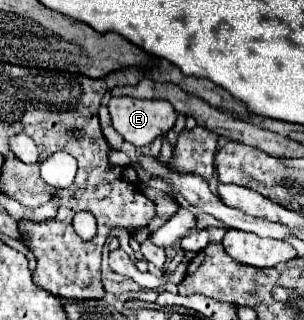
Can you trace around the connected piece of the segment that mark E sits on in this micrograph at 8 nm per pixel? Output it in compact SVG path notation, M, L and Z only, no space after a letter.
M112 97L108 103L112 127L132 145L148 145L154 137L164 135L176 121L174 107L164 99Z

